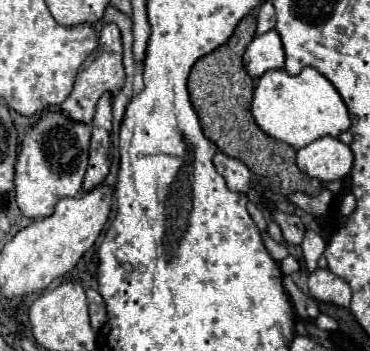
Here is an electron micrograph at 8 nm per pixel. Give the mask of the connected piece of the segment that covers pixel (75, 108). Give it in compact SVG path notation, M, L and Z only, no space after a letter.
M105 25L103 31L99 33L99 47L95 49L95 53L91 53L91 57L87 57L87 61L79 67L75 85L71 95L67 97L67 101L61 105L61 113L77 123L85 123L89 125L93 121L93 113L95 113L95 105L99 101L99 97L103 93L111 93L117 95L125 83L125 71L123 71L123 47L121 47L121 33L117 29L117 25Z

